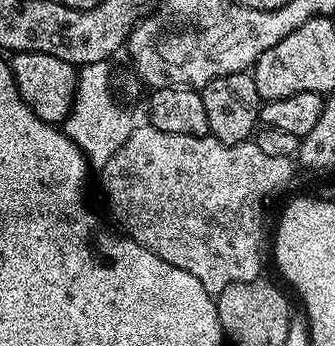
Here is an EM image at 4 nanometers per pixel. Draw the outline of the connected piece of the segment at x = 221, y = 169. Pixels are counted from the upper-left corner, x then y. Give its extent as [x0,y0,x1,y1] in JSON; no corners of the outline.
[99,123,293,295]

